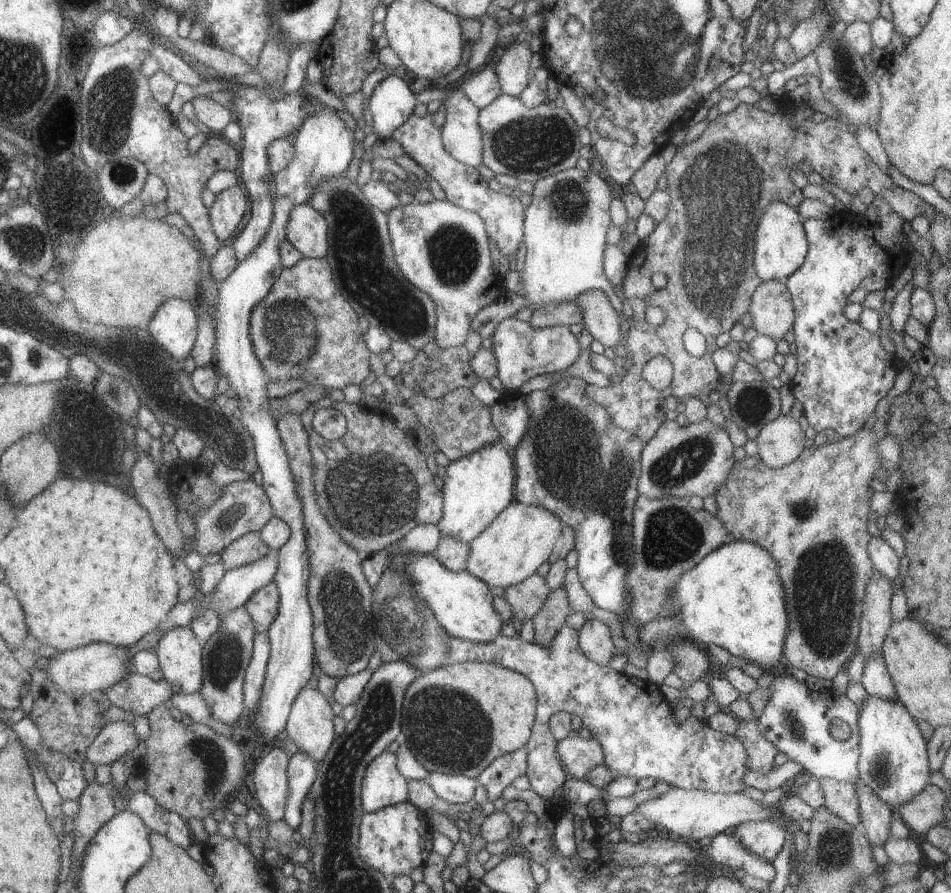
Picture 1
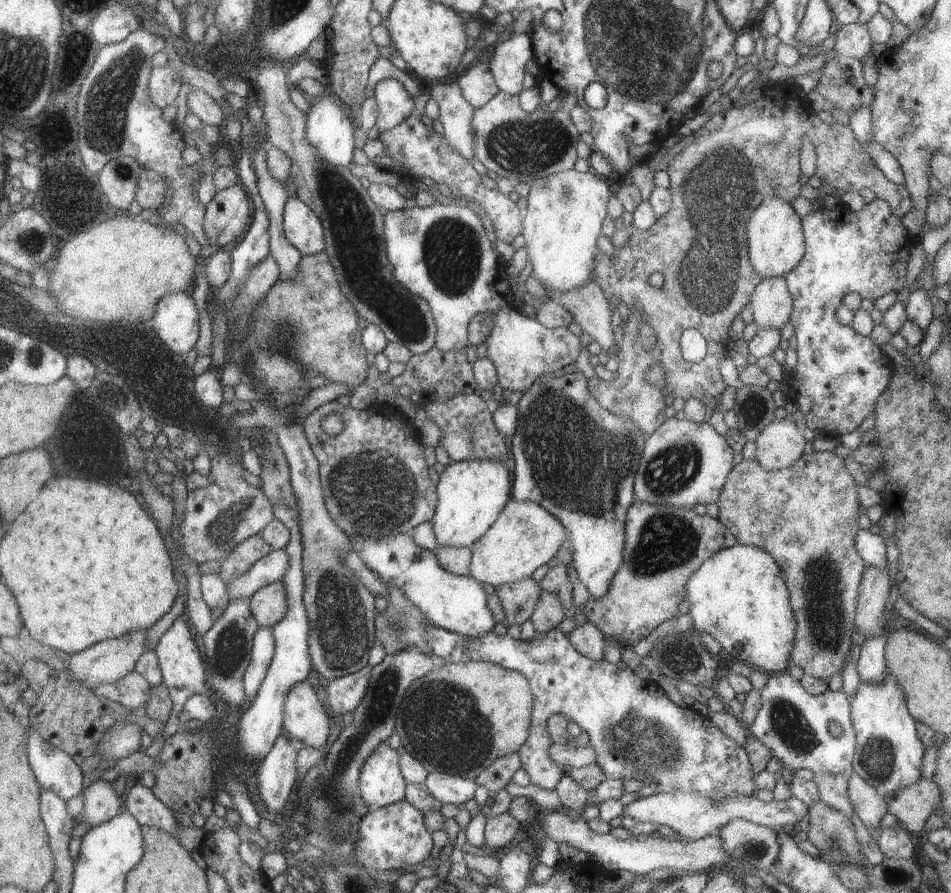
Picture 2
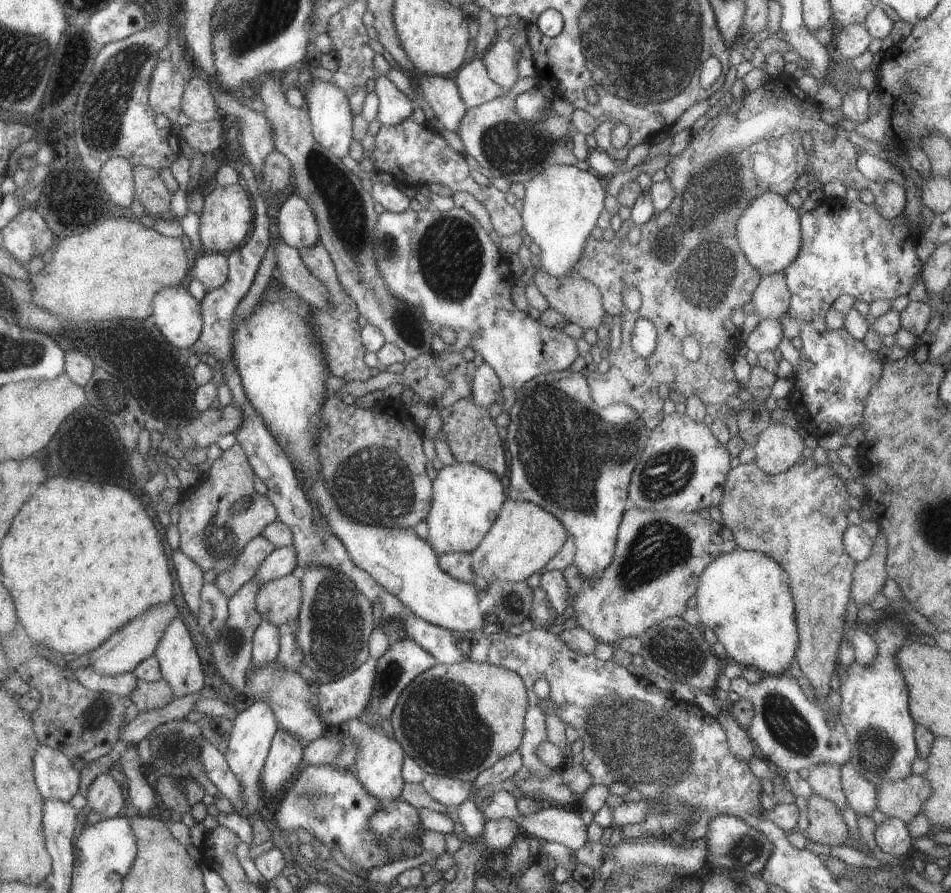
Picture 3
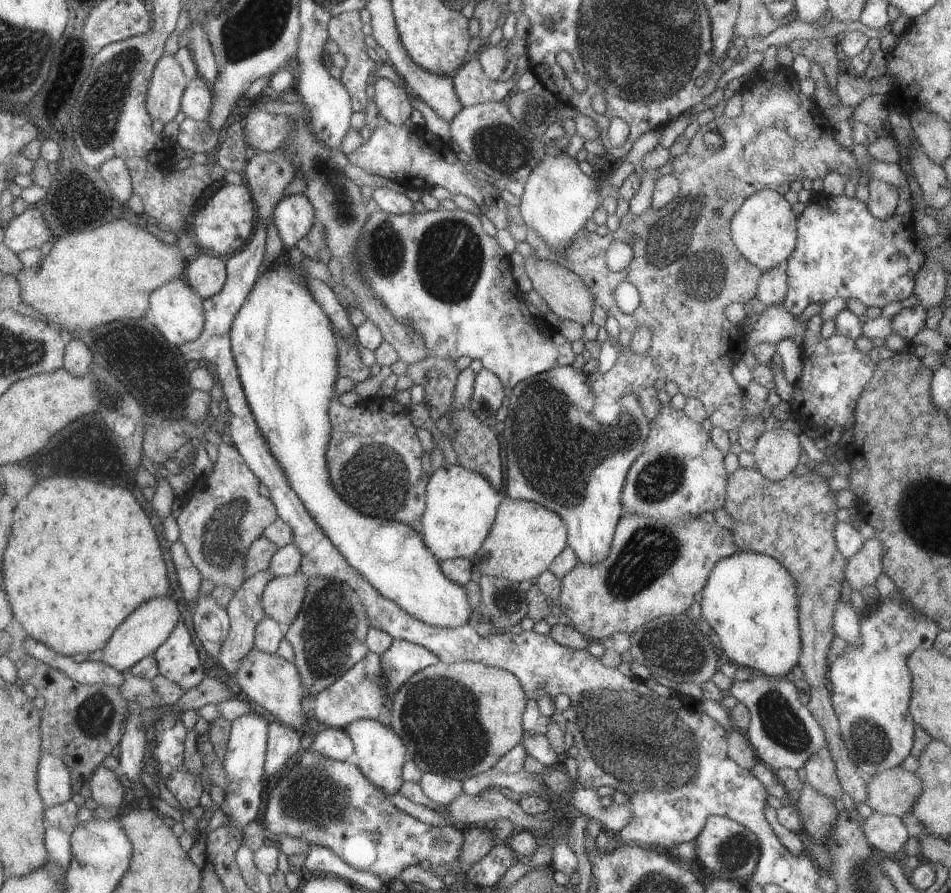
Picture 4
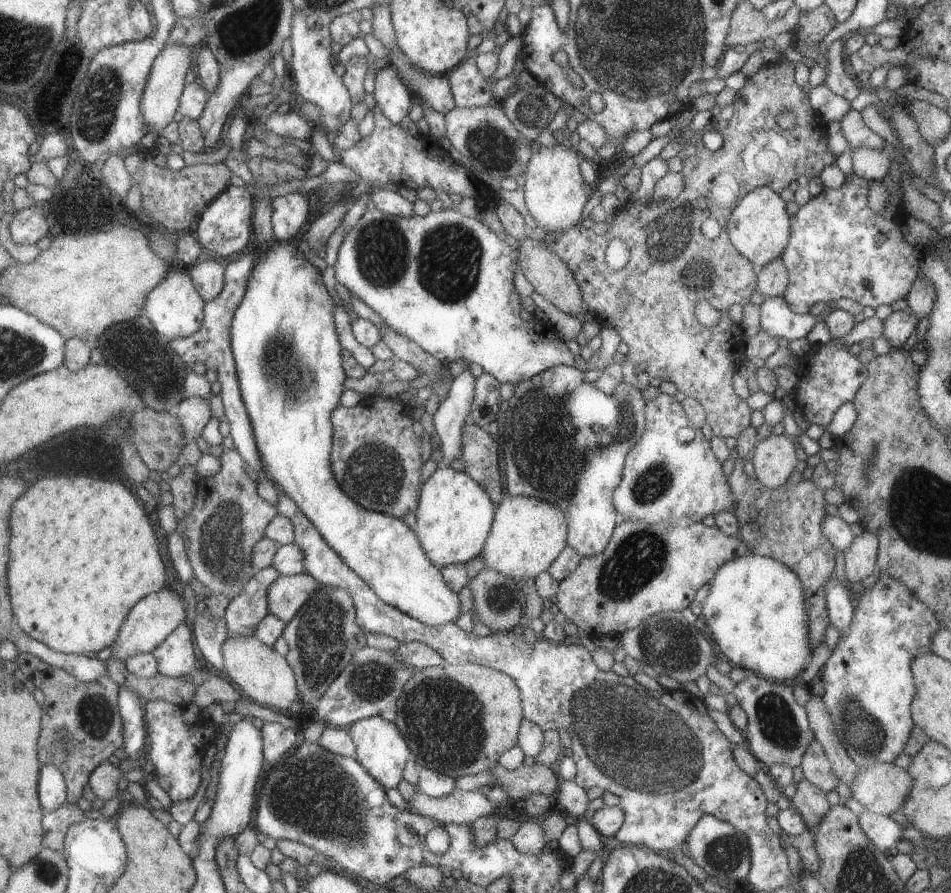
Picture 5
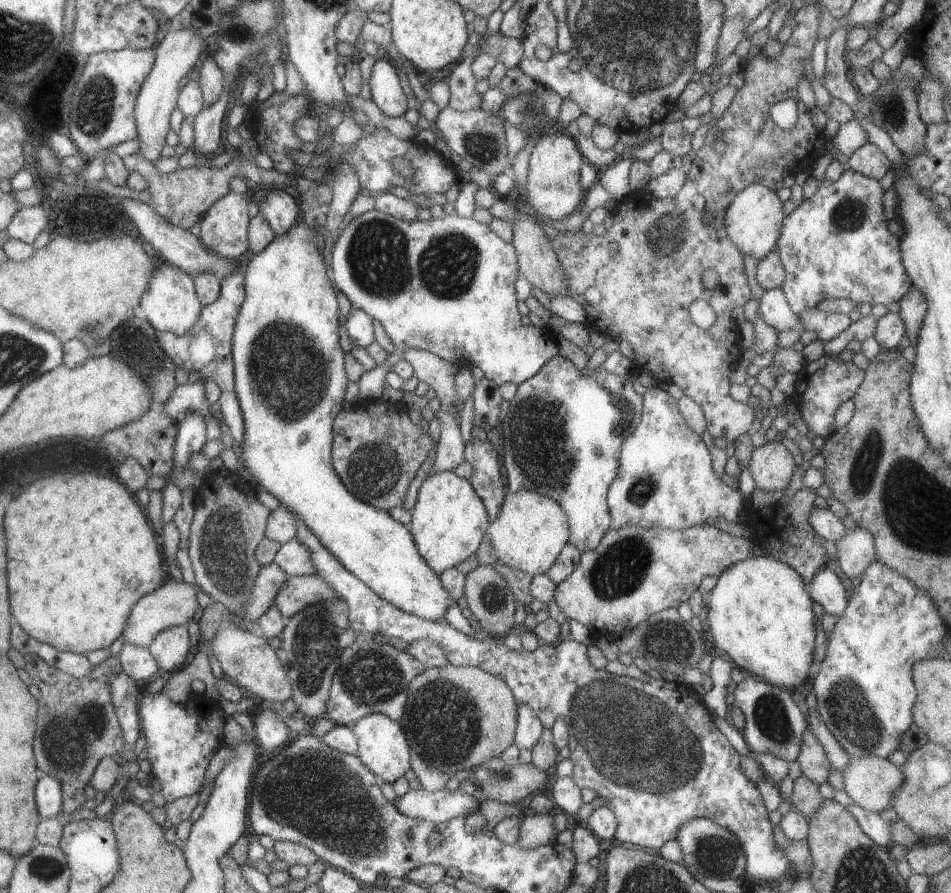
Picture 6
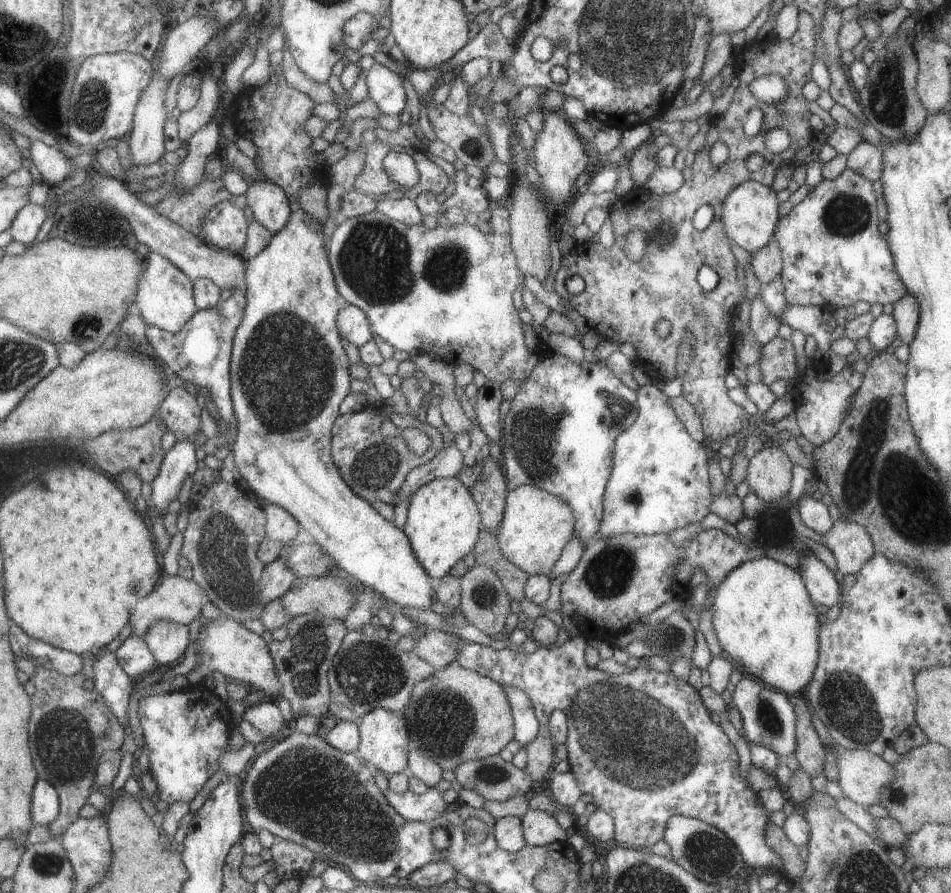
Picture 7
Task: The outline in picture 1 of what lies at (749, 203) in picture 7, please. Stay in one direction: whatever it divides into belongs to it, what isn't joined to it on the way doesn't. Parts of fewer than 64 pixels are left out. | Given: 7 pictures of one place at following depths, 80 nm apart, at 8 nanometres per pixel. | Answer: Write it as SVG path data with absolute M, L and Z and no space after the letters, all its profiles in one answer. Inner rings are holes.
M771 202L765 206L759 222L755 226L755 244L753 244L753 267L757 277L767 280L786 280L804 262L808 243L803 231L803 222L797 209L783 202Z

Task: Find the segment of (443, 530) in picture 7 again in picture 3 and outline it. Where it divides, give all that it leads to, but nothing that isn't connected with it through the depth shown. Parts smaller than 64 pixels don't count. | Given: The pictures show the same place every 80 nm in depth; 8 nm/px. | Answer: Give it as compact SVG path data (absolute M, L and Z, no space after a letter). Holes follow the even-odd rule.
M472 463L443 466L441 470L437 471L437 476L432 481L431 508L429 508L429 514L425 518L425 524L427 524L429 530L427 543L436 554L455 552L470 554L477 548L477 544L481 542L483 536L487 534L487 530L491 528L493 522L500 515L500 509L505 500L501 478L487 472L485 468Z

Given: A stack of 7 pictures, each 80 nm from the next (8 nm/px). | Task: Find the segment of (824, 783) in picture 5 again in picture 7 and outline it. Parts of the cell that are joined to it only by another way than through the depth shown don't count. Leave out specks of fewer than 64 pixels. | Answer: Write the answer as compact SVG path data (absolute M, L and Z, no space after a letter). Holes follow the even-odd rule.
M795 693L788 695L788 699L796 716L794 734L796 745L793 756L799 764L799 768L812 777L822 772L822 762L825 758L823 744L819 741L811 724L809 704L805 697L800 693Z

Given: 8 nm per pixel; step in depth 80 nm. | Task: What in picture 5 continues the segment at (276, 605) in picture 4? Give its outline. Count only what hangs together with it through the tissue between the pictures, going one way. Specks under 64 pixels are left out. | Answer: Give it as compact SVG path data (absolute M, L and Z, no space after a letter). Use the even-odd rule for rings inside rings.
M300 573L292 576L280 575L267 588L268 613L277 616L286 624L302 608L311 592L319 590L317 583L309 574Z

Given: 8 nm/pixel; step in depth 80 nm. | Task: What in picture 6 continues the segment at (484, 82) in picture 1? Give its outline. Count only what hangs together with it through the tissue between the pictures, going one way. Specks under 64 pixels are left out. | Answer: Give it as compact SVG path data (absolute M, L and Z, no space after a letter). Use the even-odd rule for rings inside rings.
M470 55L463 56L447 78L450 93L447 107L456 112L480 108L482 95L475 91L477 78L471 72L471 62Z

